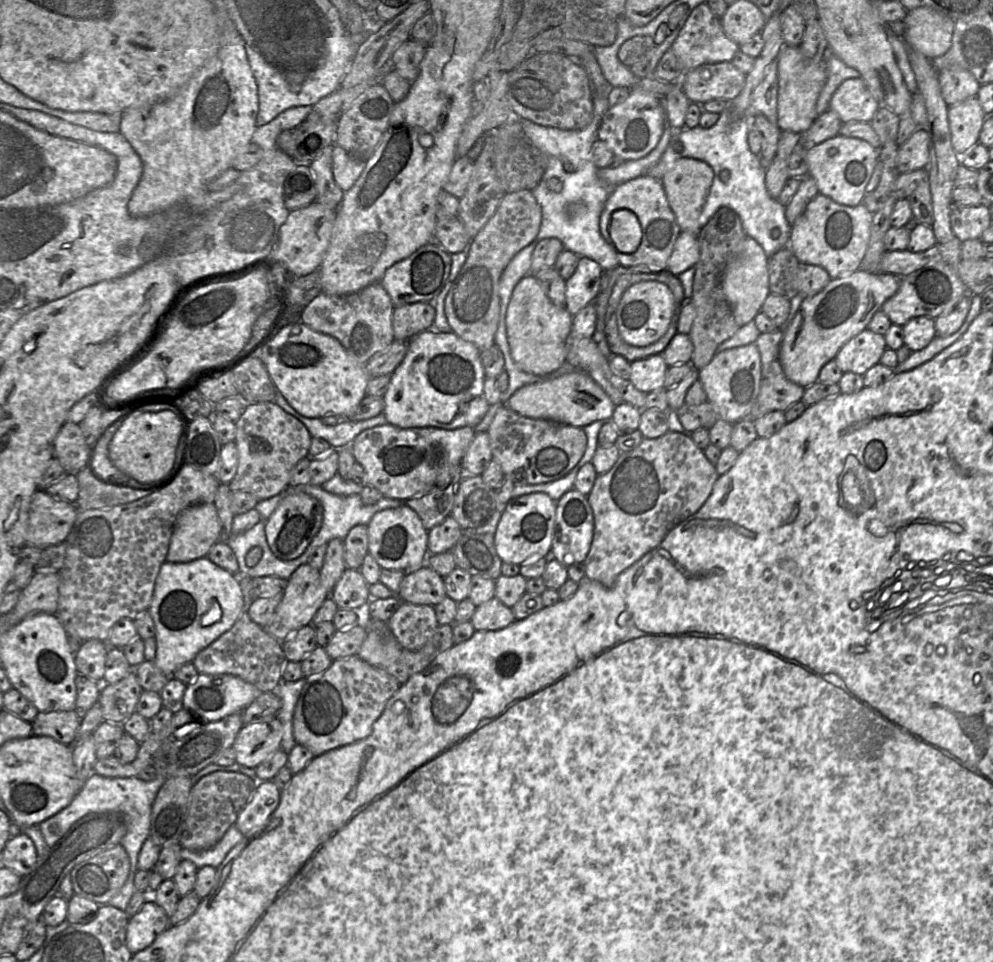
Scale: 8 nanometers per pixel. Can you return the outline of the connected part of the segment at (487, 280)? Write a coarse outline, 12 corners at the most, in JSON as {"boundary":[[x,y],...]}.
{"boundary":[[506,193],[445,299],[452,332],[495,344],[499,280],[535,240],[541,206]]}

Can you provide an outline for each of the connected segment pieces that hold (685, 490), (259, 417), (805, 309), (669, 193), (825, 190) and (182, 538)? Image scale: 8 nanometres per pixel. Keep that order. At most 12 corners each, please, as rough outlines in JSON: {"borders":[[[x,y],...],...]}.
{"borders":[[[668,430],[620,452],[588,502],[585,580],[618,576],[699,511],[719,475]],[[274,402],[235,424],[230,489],[285,491],[309,454],[306,426]],[[858,269],[804,298],[780,364],[803,388],[901,277]],[[680,158],[661,179],[682,232],[698,235],[713,180],[705,162]],[[838,134],[806,152],[820,194],[854,207],[878,163],[868,142]],[[214,503],[177,516],[166,561],[207,557],[220,539]]]}

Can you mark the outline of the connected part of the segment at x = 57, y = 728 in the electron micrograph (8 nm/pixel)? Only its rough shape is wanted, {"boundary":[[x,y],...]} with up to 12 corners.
{"boundary":[[74,710],[39,712],[33,735],[73,747],[81,719]]}

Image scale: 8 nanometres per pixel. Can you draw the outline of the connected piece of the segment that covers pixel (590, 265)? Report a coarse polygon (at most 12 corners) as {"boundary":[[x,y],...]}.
{"boundary":[[581,256],[565,281],[565,308],[575,315],[593,303],[604,271]]}

